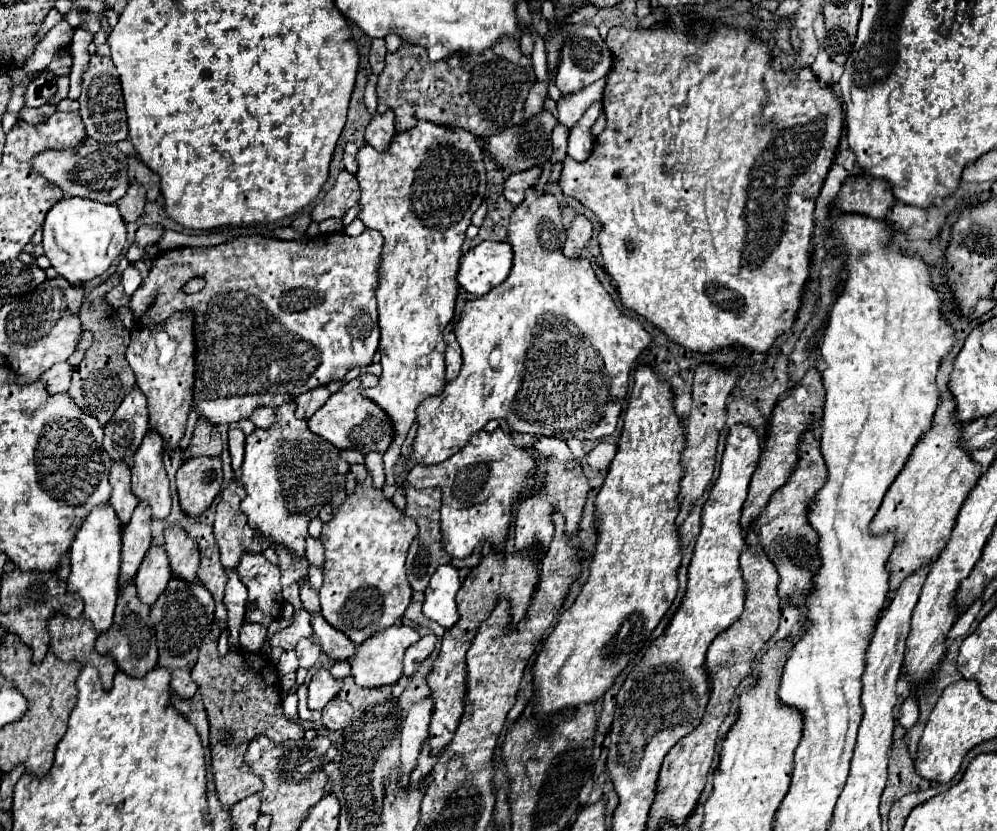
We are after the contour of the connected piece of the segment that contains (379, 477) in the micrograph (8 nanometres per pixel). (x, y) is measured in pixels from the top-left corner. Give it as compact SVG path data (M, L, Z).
M369 452L365 456L365 468L369 472L369 476L373 478L373 486L375 488L383 488L385 484L385 472L383 472L383 458L379 452Z

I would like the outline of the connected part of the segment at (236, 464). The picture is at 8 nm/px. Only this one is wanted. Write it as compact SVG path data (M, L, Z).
M237 424L229 426L229 454L231 454L231 466L235 474L241 470L243 450L245 450L245 434Z

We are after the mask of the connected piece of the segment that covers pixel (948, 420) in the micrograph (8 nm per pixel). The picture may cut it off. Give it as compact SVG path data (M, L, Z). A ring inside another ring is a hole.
M943 386L931 430L913 448L911 458L887 490L879 512L869 524L873 536L895 536L895 546L887 562L887 606L891 604L893 592L899 588L903 578L907 578L907 574L915 574L915 570L921 570L921 566L929 566L943 552L957 522L957 514L981 476L981 466L973 462L959 446L959 420L953 418L953 412L955 402L949 390Z

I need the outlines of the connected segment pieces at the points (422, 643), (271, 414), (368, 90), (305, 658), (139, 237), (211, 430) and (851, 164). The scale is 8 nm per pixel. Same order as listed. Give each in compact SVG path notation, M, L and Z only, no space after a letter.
M427 634L427 636L423 636L419 642L411 644L411 646L405 650L405 658L403 658L403 674L405 674L405 676L413 676L417 664L431 654L435 642L437 642L437 638L435 638L433 634Z
M257 408L249 418L257 428L269 428L275 422L275 410L273 408Z
M371 74L365 87L364 102L371 116L377 112L378 98L376 94L378 76Z
M301 638L295 646L295 652L297 652L297 658L299 658L299 668L311 668L321 654L321 646L307 640L307 638Z
M139 226L137 232L135 232L135 246L149 246L149 244L155 244L163 234L163 228L161 226Z
M205 418L197 420L197 426L193 430L193 438L189 448L185 450L185 458L193 456L219 456L223 450L221 446L221 436L213 424L209 424Z
M841 150L835 160L837 160L837 164L841 164L845 170L853 172L853 168L855 168L855 154L853 154L853 150Z

